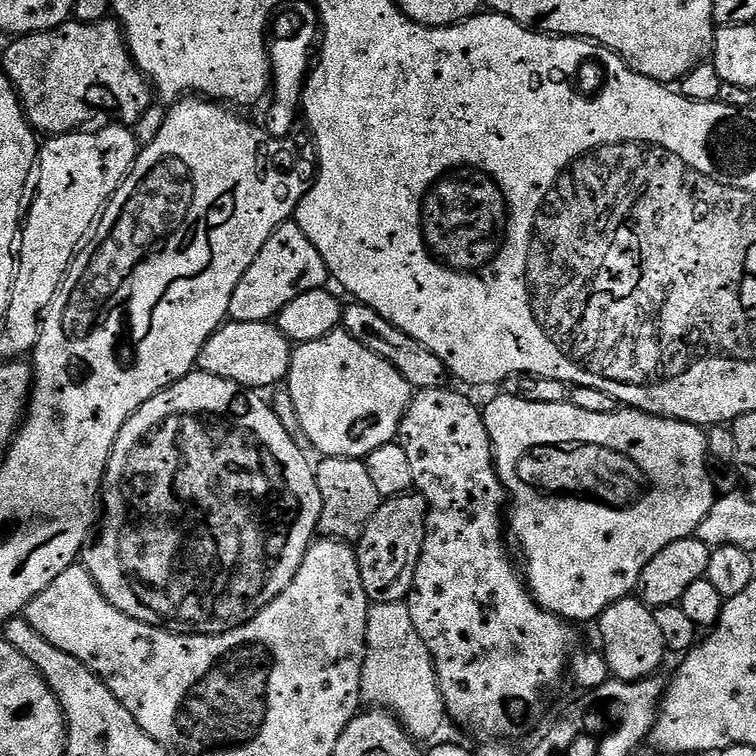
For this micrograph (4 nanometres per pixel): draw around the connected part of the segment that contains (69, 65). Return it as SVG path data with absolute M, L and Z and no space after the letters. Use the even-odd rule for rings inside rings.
M109 18L102 22L93 24L80 24L76 19L69 19L67 24L60 24L56 28L51 28L45 32L35 32L29 36L18 36L11 41L12 45L4 52L4 64L2 70L8 75L8 80L16 87L16 93L20 95L20 104L24 108L24 113L28 123L32 125L37 133L47 134L49 137L64 136L68 132L79 132L81 130L95 130L106 128L110 124L123 124L125 126L135 126L144 117L148 109L154 104L154 89L147 76L137 68L136 63L128 52L128 43L124 40L124 29L120 27L115 19Z

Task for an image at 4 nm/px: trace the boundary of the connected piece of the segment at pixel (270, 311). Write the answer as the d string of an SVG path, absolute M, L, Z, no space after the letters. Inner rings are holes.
M289 222L278 226L274 234L258 250L258 258L250 262L250 270L242 274L242 282L234 290L234 298L230 298L229 317L235 322L268 322L283 310L287 304L294 302L298 294L306 294L310 290L318 290L329 283L328 267L322 262L322 254L302 234L302 230Z

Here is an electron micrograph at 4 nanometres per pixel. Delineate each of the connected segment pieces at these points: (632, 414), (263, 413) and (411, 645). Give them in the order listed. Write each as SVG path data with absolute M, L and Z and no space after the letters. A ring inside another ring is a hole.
M507 394L496 396L488 405L483 405L482 415L486 434L492 443L492 459L496 462L500 485L504 488L507 499L511 501L506 508L506 528L511 535L512 532L516 535L516 540L520 543L520 552L524 555L522 572L526 577L528 591L541 608L561 616L566 621L599 621L600 615L611 604L631 597L635 593L642 570L646 570L646 562L650 562L650 558L654 558L658 550L670 546L670 542L689 539L702 522L702 518L710 514L710 506L714 506L716 501L718 489L712 485L712 476L708 473L708 464L710 465L708 438L701 425L687 424L681 420L667 420L661 416L651 416L635 410L590 414L590 410L575 408L570 402L562 404L526 402L521 396Z
M193 370L150 398L150 402L139 408L126 422L126 426L122 426L108 459L108 469L104 472L102 519L94 539L82 553L82 564L89 571L99 574L101 594L107 596L118 610L127 612L130 618L152 624L155 628L167 628L180 636L217 636L250 622L267 604L274 602L274 598L278 598L278 594L282 594L290 582L294 582L314 543L324 499L318 490L313 461L304 457L305 449L296 444L290 434L286 434L286 426L278 422L271 403L260 396L263 395L259 391L243 388L241 384L226 378Z
M407 603L372 604L368 610L368 649L360 694L369 705L395 714L417 742L435 741L446 721L444 699L436 681L432 655L410 618Z

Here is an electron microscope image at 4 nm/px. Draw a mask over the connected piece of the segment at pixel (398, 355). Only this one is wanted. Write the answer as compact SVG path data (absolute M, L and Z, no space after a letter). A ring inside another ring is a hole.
M355 302L349 303L349 305L349 308L347 305L342 312L342 328L343 331L350 334L350 338L354 338L354 342L362 342L362 346L366 346L366 350L374 350L374 354L378 354L378 358L386 358L386 362L390 362L390 366L394 366L394 370L398 370L398 374L402 374L402 378L406 378L406 382L414 390L441 387L443 380L440 379L446 376L446 369L444 363L438 358L438 354L426 350L426 346L422 346L422 342L418 342L414 338L410 338L410 334L398 330L398 326L386 322L386 318L382 318L382 314L370 310L370 306Z

